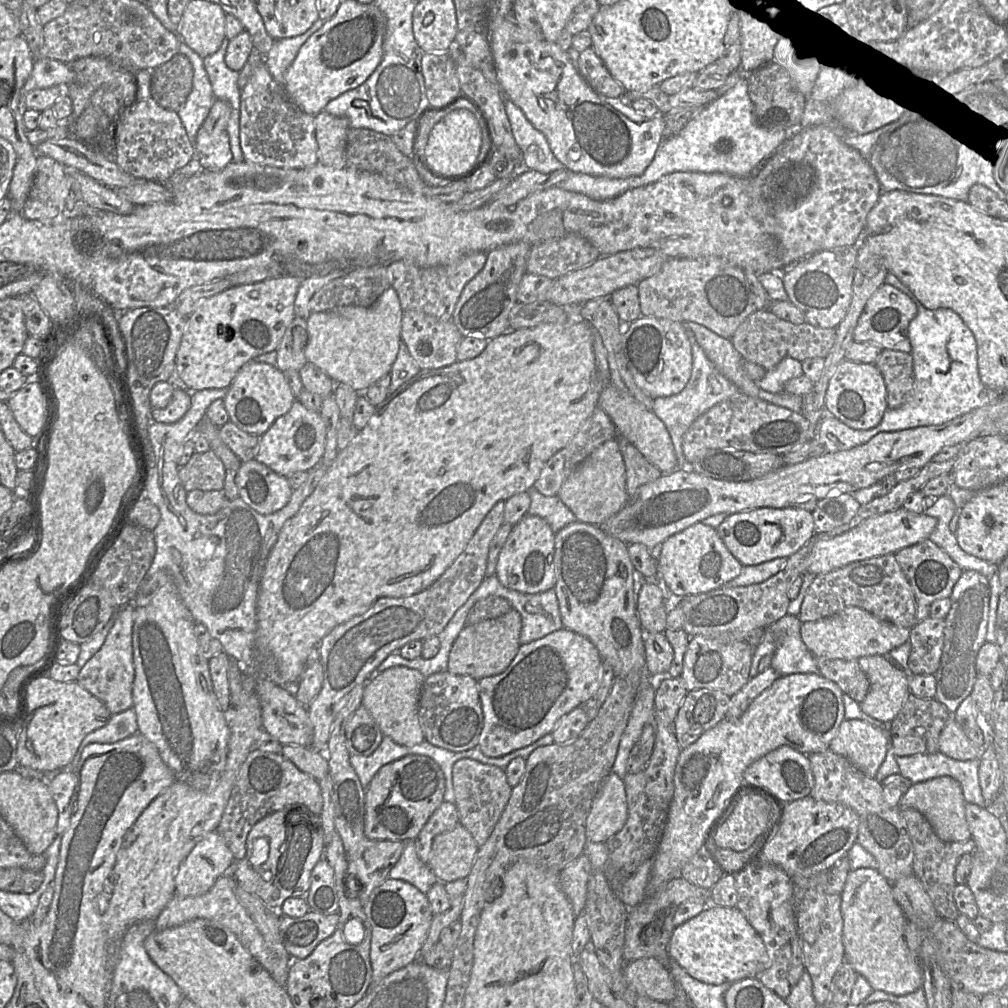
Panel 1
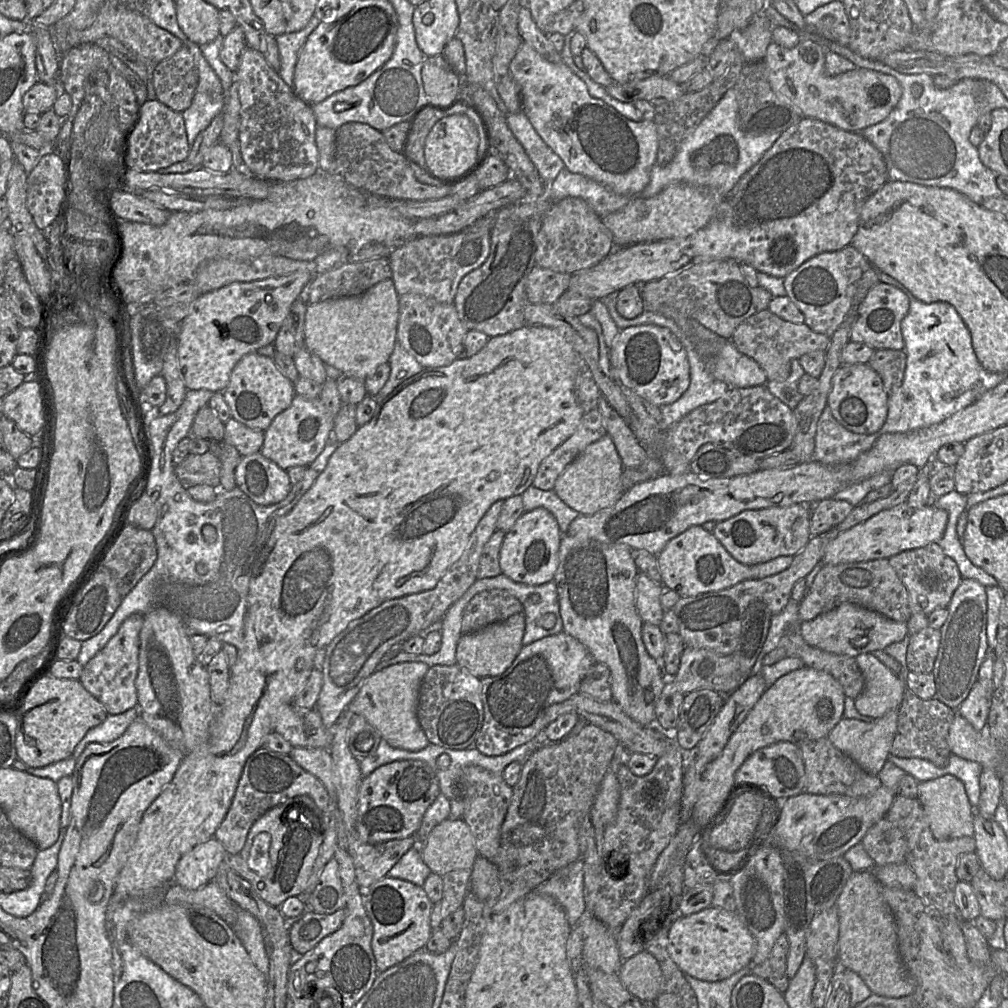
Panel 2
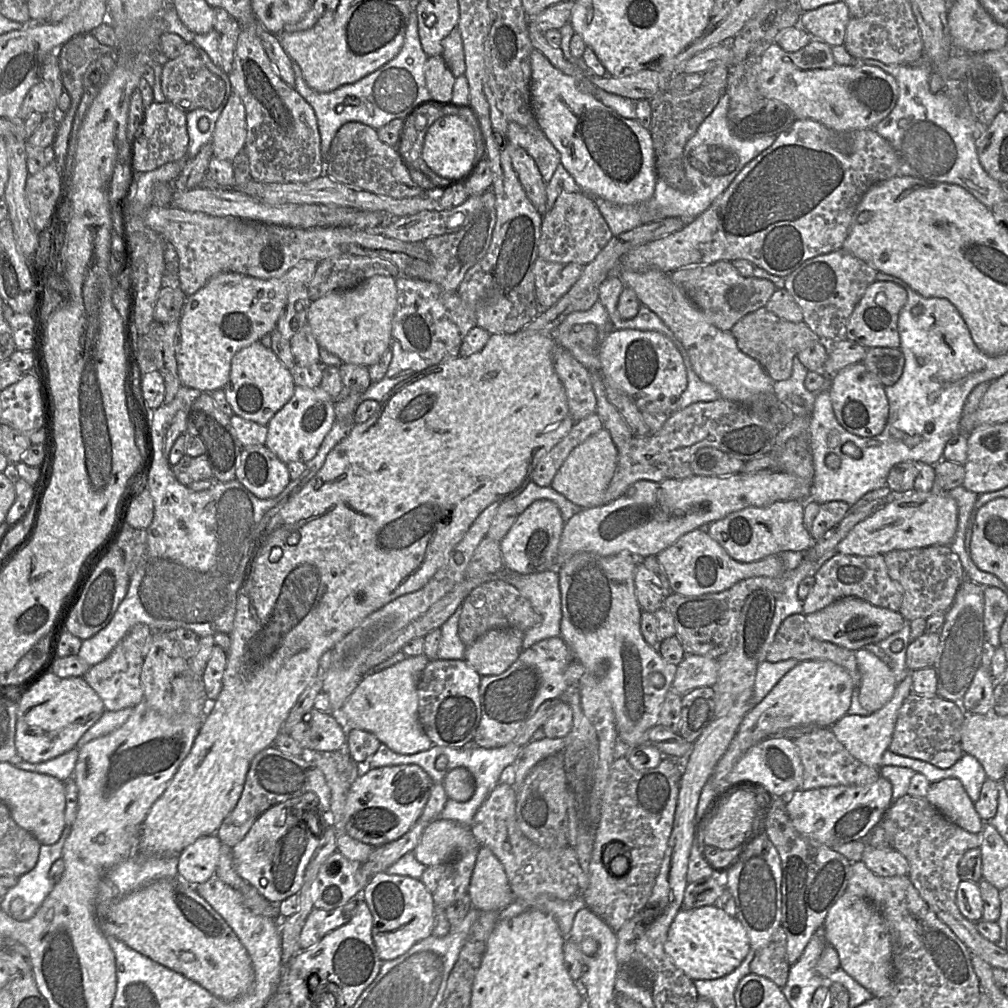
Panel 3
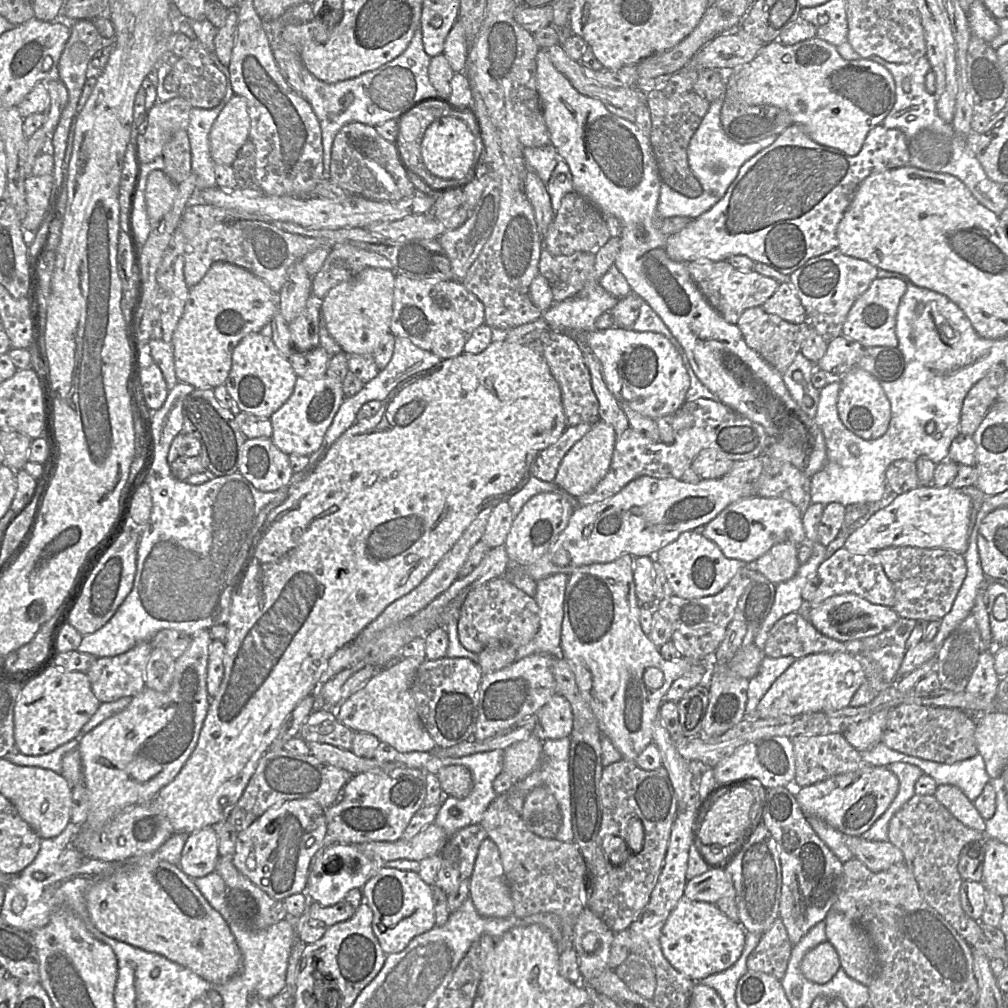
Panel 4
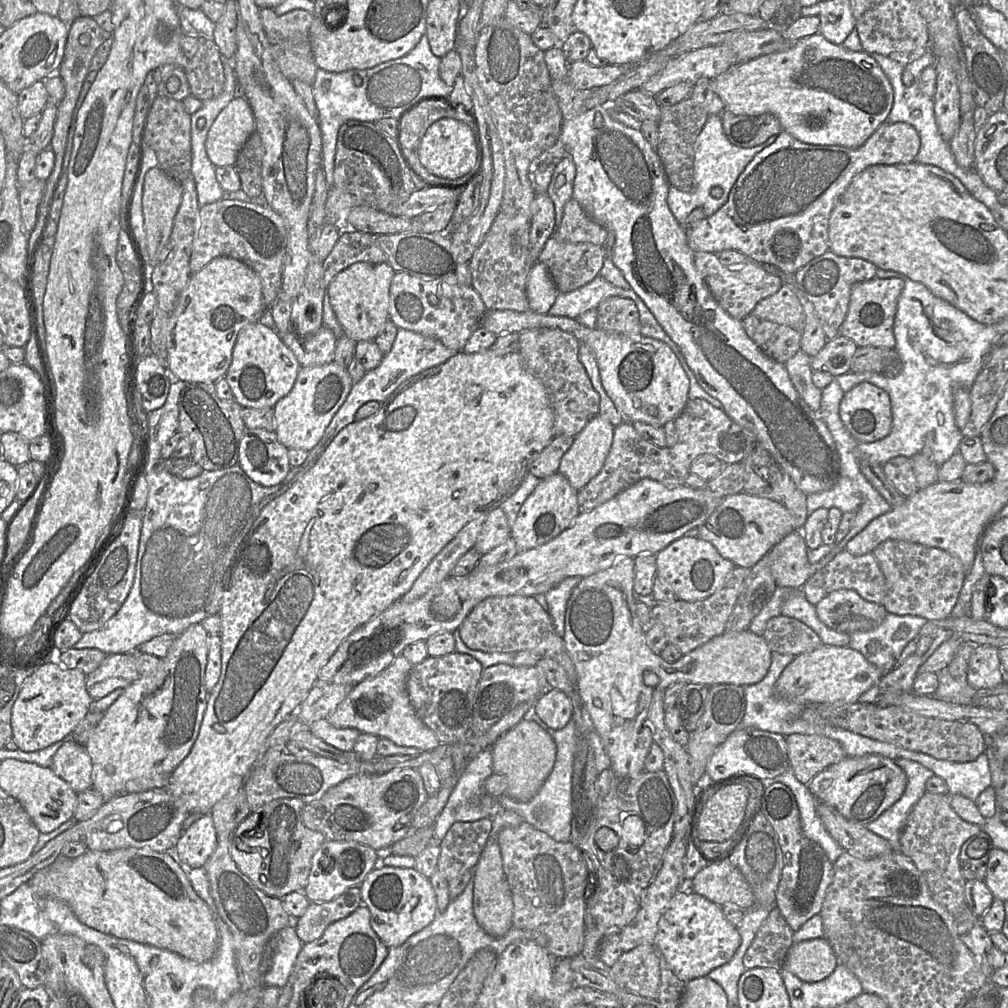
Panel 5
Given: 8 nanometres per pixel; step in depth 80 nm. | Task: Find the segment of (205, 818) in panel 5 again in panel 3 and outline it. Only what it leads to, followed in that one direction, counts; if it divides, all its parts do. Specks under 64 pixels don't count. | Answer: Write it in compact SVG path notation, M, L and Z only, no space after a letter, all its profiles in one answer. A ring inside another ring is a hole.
M216 834L198 838L179 854L178 877L191 885L208 881L216 873L221 846Z

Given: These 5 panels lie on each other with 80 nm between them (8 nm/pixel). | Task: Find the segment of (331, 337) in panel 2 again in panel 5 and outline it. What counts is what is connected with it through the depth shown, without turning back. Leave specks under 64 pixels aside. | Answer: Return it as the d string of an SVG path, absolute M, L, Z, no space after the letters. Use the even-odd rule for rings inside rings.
M358 262L337 274L327 287L330 304L344 333L355 341L374 340L389 318L390 285L395 271L389 263Z

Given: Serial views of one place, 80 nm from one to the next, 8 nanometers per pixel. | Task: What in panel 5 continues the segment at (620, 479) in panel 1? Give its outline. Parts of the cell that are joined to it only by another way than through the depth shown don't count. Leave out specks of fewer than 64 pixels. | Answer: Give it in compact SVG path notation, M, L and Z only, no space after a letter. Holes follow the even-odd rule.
M599 414L578 433L563 455L558 472L579 491L602 469L610 451L615 427Z

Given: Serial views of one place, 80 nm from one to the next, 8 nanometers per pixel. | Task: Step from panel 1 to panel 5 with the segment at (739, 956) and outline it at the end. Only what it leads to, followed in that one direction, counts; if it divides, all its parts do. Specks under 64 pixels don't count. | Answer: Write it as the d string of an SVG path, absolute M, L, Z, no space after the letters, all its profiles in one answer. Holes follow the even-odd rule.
M681 891L662 914L654 942L673 973L685 983L728 963L740 944L738 928L725 918L719 905L694 892Z

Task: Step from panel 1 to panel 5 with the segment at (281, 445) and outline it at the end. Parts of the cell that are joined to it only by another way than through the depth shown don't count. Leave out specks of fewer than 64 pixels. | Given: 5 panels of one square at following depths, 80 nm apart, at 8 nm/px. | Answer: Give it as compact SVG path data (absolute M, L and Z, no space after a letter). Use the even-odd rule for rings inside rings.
M333 361L323 366L301 367L291 391L274 408L277 439L288 449L312 450L346 400L353 382L344 368Z

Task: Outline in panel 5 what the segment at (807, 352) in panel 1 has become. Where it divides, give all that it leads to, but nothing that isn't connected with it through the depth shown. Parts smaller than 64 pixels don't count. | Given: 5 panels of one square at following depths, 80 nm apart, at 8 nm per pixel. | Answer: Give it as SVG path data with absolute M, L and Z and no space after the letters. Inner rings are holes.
M753 314L742 319L747 335L773 360L786 364L801 348L802 333Z

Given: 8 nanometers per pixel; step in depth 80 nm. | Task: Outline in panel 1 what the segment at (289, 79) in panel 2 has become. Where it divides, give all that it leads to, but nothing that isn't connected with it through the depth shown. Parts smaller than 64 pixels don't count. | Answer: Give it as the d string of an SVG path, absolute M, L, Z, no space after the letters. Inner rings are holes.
M318 19L305 33L274 41L271 50L264 58L264 63L279 85L283 86L285 73L295 60L302 45L323 26L324 22Z

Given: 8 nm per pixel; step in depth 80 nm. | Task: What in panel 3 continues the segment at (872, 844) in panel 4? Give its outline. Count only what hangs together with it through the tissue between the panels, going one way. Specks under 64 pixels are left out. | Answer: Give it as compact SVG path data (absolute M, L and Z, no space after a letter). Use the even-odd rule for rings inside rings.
M865 845L862 861L870 871L881 877L909 876L906 858L893 848L877 849Z

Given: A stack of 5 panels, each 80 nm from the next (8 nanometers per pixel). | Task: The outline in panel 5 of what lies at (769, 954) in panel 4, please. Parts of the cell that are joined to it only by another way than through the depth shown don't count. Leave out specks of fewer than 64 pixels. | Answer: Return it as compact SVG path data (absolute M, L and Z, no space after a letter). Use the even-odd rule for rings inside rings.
M775 906L759 927L743 958L747 969L783 969L787 953L793 945L793 934L779 908Z

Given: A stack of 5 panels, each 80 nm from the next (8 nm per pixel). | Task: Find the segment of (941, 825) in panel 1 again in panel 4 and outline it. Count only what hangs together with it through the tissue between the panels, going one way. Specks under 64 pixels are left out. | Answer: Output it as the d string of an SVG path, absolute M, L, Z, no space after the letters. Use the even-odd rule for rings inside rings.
M951 784L938 785L935 798L966 827L985 831L986 820L980 815L974 803L960 788Z

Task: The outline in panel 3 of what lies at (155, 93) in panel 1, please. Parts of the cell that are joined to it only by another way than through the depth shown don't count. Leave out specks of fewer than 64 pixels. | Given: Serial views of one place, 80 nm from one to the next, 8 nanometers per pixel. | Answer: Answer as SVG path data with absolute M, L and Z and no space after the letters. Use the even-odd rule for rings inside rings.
M194 41L186 43L182 53L168 60L162 69L161 89L166 100L185 113L197 108L216 110L226 92L225 82L206 67L200 56L200 50L201 48Z

